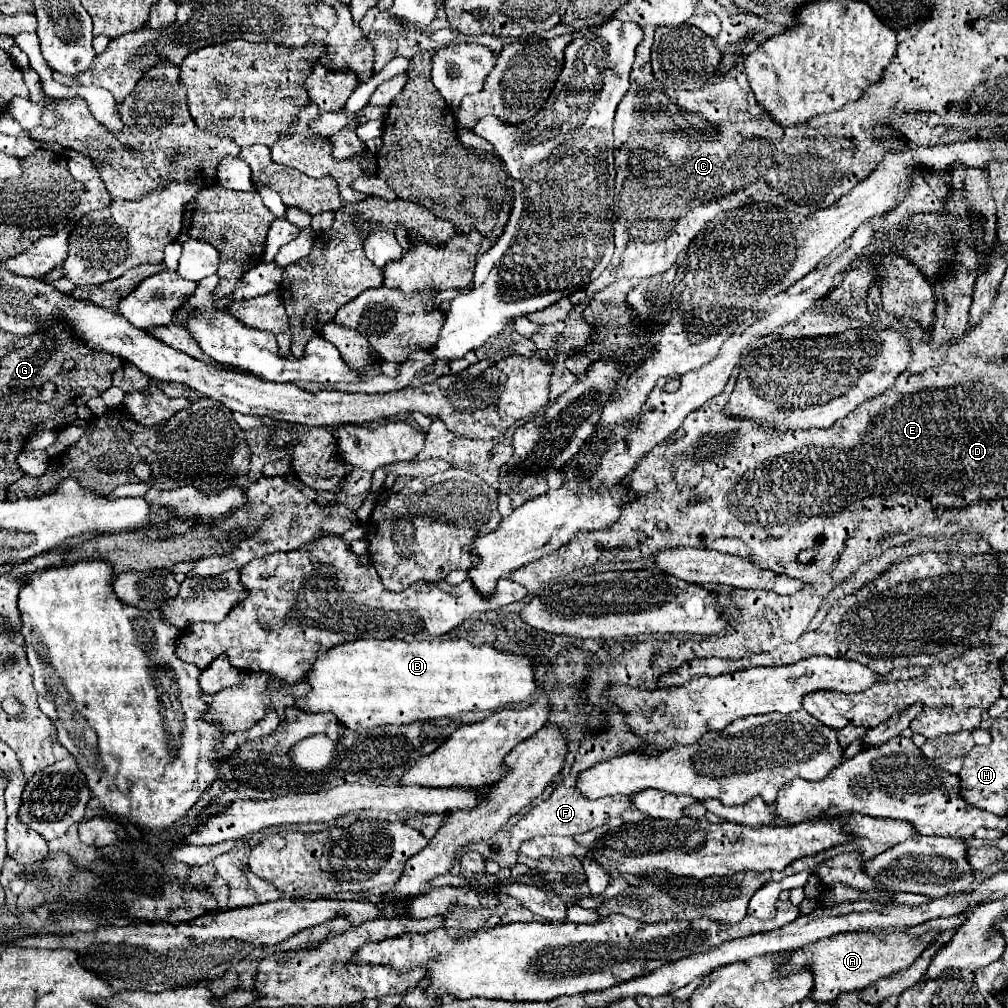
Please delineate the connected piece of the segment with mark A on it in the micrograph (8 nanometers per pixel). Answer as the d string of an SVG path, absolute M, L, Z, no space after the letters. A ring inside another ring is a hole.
M848 932L830 936L826 940L818 940L814 944L808 944L806 948L796 948L794 952L786 954L786 962L782 962L782 968L778 968L778 976L790 976L790 972L808 970L814 976L814 988L808 996L816 1004L832 1002L840 992L852 992L862 990L870 984L876 984L876 980L886 978L898 970L908 968L926 946L930 946L936 940L936 934L924 934L920 938L912 938L908 934L866 934L866 932Z

